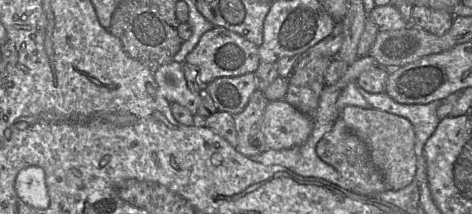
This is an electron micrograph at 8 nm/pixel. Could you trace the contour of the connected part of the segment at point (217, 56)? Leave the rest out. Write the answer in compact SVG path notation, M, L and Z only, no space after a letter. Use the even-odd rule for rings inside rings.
M214 26L200 37L195 48L186 56L185 62L198 68L198 80L206 86L219 77L254 73L259 66L260 58L258 46L231 30Z

